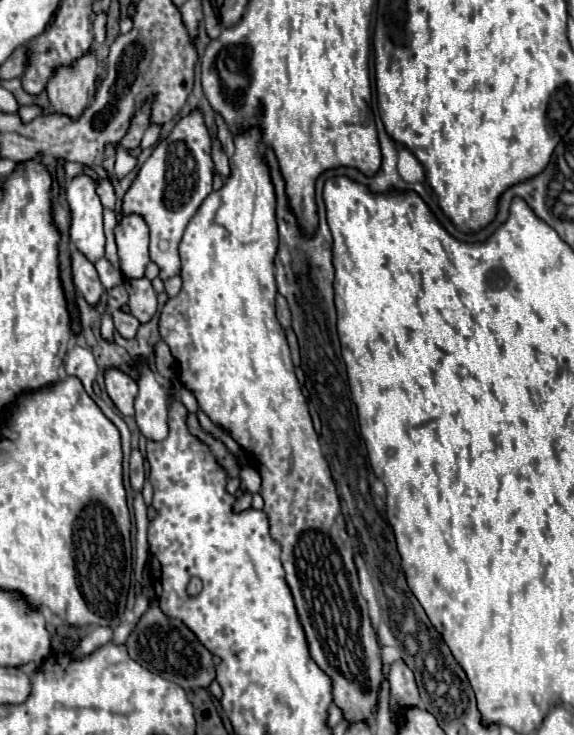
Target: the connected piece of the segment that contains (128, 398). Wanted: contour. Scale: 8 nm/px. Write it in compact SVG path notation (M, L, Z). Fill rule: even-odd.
M110 369L106 373L106 391L122 415L134 415L134 397L138 393L138 385L130 375Z

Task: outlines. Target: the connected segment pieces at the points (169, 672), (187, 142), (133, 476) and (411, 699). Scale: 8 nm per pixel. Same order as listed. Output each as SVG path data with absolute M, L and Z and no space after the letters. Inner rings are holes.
M156 603L142 615L136 629L130 633L126 647L134 661L138 661L152 673L158 673L160 677L166 677L168 681L182 685L182 689L186 691L208 689L210 683L216 679L216 669L210 651L196 639L196 635L182 621L166 617Z
M194 111L176 123L166 141L156 145L150 159L142 165L130 191L124 195L122 213L138 213L150 227L150 257L160 267L162 281L180 273L178 243L188 221L212 191L212 175L214 161L210 157L210 133L204 125L202 113Z
M136 449L132 451L130 457L130 485L134 491L142 491L142 483L144 483L144 459L142 453Z
M402 659L392 663L388 681L390 681L390 709L392 709L392 713L396 713L398 709L404 709L404 707L418 705L418 687L414 681L414 673Z

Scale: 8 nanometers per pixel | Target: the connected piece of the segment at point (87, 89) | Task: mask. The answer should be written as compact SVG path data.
M94 49L74 61L74 65L62 65L54 69L46 91L50 105L58 113L78 117L92 101L96 93L96 57Z

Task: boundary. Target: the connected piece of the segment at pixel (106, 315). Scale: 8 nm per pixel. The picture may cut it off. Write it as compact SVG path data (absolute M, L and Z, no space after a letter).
M106 305L106 307L102 309L102 337L104 337L104 339L108 339L108 341L112 341L112 333L114 333L112 311L110 311L110 307Z

